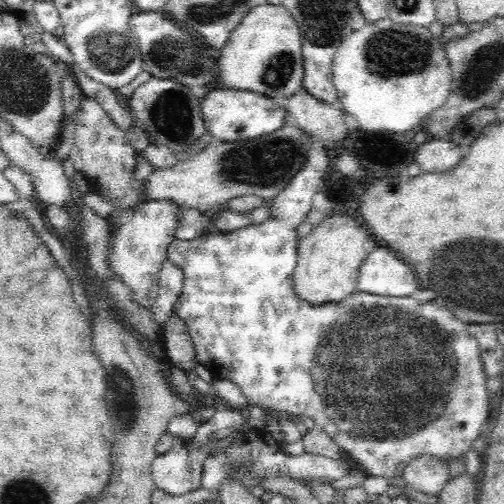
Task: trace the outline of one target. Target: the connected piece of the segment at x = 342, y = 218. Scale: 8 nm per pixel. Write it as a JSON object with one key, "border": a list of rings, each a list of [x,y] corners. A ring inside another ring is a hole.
{"border":[[[338,214],[316,224],[310,234],[298,240],[298,260],[294,262],[294,290],[300,300],[314,306],[340,302],[358,290],[358,274],[364,258],[374,250],[366,244],[368,232],[348,214]]]}

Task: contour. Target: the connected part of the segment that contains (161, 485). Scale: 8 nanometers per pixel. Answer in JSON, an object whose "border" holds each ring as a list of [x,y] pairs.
{"border":[[[180,438],[164,456],[158,456],[152,464],[152,476],[158,490],[164,490],[170,496],[184,496],[190,492],[190,446]]]}

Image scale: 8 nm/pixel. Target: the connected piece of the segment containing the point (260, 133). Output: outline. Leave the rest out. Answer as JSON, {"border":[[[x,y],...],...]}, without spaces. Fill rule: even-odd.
{"border":[[[210,90],[210,94],[200,104],[202,118],[206,122],[208,134],[212,134],[220,142],[244,142],[244,140],[260,140],[276,130],[284,128],[288,122],[286,108],[276,106],[274,100],[266,96],[258,96],[254,92],[236,92],[236,90]]]}

